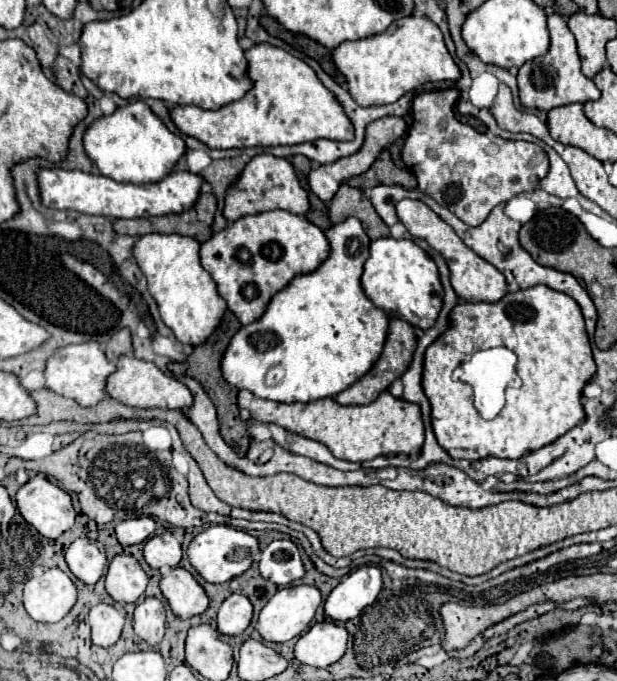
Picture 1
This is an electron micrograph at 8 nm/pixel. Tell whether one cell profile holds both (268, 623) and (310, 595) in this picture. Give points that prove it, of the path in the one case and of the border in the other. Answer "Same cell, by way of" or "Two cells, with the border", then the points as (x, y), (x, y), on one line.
Same cell, by way of (289, 612)

